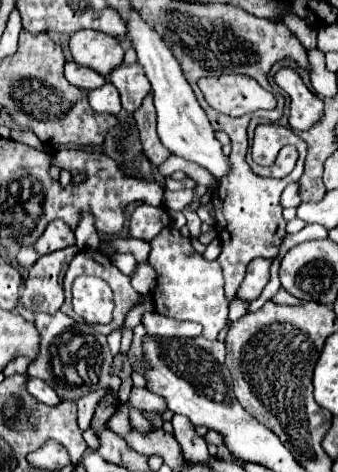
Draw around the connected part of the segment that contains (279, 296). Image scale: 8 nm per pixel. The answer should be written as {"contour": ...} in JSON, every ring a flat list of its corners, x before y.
{"contour":[[280,287,280,291,272,297,272,301,278,303,278,305,300,305,300,303,302,303,298,297,290,295,290,293,288,293,286,289,282,289,282,287]]}

